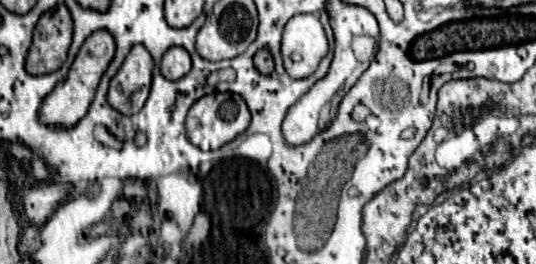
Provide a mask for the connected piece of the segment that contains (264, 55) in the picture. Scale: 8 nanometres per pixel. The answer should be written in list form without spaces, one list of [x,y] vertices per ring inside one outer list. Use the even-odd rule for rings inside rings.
[[[262,48],[262,50],[254,56],[254,66],[256,66],[256,70],[258,70],[260,74],[264,74],[264,76],[268,76],[268,74],[274,70],[272,56],[270,56],[270,52],[268,52],[266,48]]]

